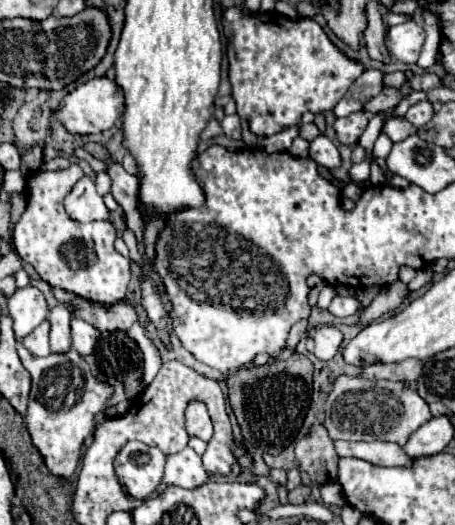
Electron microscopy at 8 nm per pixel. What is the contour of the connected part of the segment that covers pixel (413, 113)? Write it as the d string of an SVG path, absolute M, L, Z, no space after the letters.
M418 102L418 104L414 104L414 106L408 108L408 112L406 112L404 118L406 118L414 128L420 128L420 126L424 126L426 122L430 122L432 116L434 116L434 106L432 106L430 102Z

